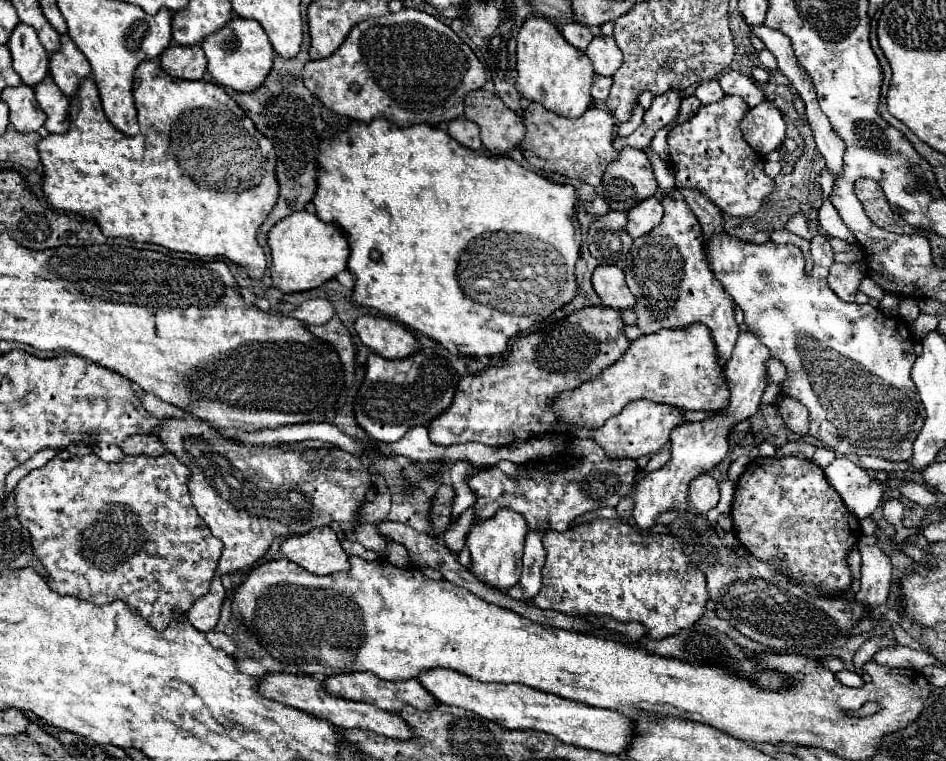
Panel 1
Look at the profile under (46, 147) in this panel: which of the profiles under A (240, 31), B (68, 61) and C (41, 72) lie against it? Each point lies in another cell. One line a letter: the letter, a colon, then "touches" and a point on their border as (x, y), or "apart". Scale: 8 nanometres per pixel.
A: touches (218, 84)
B: touches (79, 84)
C: apart

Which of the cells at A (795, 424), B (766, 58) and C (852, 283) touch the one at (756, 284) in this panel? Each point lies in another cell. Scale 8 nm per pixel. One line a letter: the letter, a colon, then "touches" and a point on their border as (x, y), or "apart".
A: touches (804, 405)
B: apart
C: touches (833, 290)

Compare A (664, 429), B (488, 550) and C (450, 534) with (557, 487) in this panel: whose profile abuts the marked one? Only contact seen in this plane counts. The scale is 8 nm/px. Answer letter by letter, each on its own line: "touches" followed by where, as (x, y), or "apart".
A: touches (602, 448)
B: touches (509, 508)
C: touches (474, 512)

